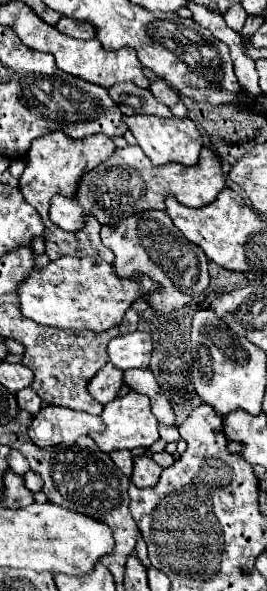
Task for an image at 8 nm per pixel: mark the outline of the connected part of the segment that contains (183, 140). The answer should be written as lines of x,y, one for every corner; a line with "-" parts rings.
134,114
134,116
124,116
124,124
134,134
138,146
144,150
144,154
152,160
154,166
162,166
168,162
194,166
198,162
198,154
202,150
202,136
190,118
176,118
176,116
158,118
158,116

